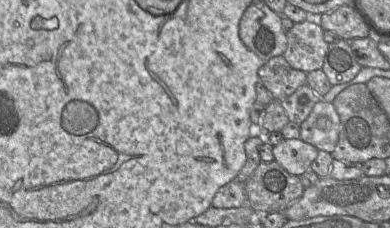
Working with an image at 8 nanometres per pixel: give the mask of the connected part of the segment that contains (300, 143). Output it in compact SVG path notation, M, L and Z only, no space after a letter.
M301 138L283 139L273 146L274 159L290 174L300 176L310 169L319 150Z

